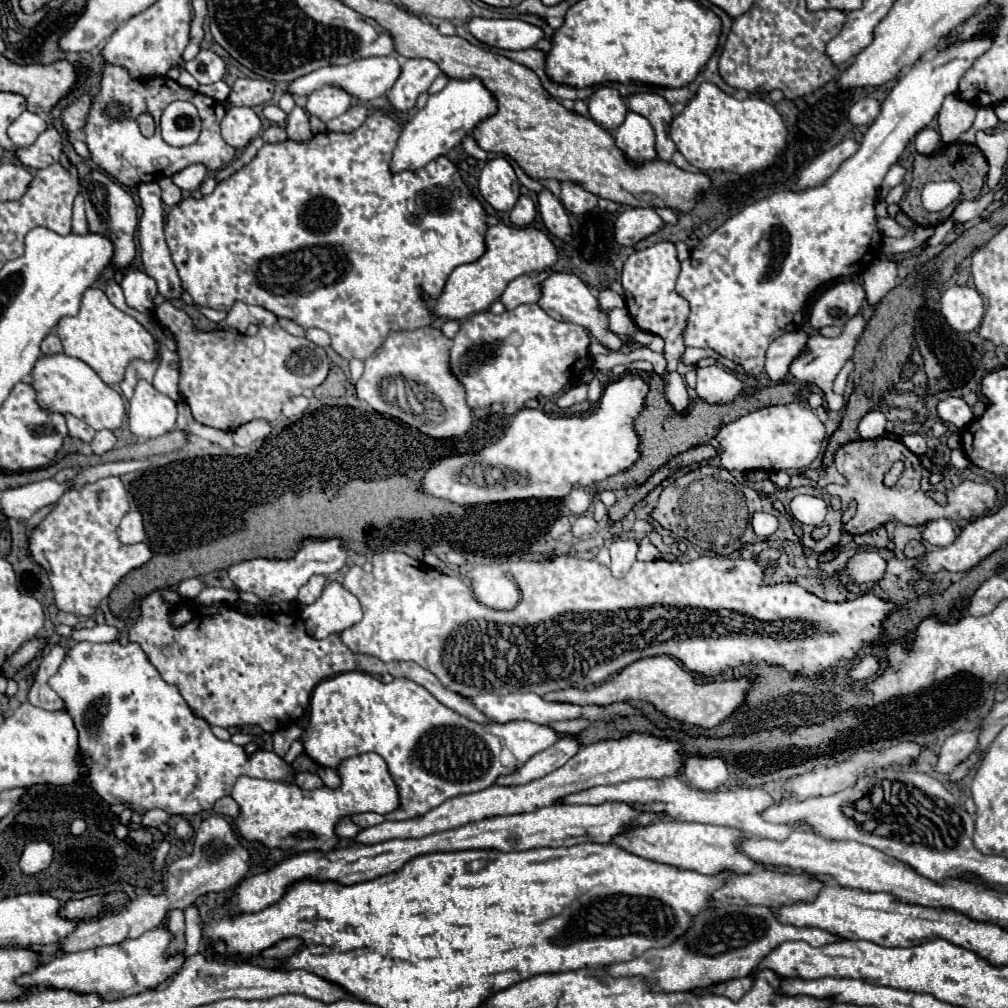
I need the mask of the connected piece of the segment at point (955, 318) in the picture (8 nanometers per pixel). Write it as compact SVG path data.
M953 285L941 295L941 313L957 333L971 333L979 327L985 305L975 289L967 285Z

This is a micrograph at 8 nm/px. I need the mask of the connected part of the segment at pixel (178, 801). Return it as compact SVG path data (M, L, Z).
M117 641L113 643L77 643L73 649L69 649L65 661L61 663L59 671L49 679L49 687L53 691L57 691L57 695L65 701L67 705L67 711L69 715L73 717L73 723L75 723L75 729L79 733L79 753L81 753L81 759L83 759L83 765L87 767L87 773L81 777L79 783L91 787L103 801L107 803L121 803L125 807L129 807L133 813L137 815L145 815L147 811L151 809L163 809L167 811L169 815L195 815L195 813L201 813L201 811L209 811L213 809L215 801L219 801L221 797L227 797L235 785L235 781L241 777L241 775L247 775L247 777L257 777L257 779L273 779L273 781L287 781L287 783L293 783L293 777L291 777L291 765L283 763L281 757L277 757L275 753L271 751L255 751L253 755L247 755L247 751L231 741L221 741L213 735L211 731L211 725L197 717L195 711L187 705L187 701L181 697L179 689L175 685L169 685L167 681L163 681L161 673L157 673L157 669L149 663L147 655L143 653L143 649L137 645L137 643L127 643L127 645L119 645Z

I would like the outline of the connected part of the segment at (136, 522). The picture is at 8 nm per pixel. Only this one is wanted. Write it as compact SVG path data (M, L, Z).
M127 513L123 519L121 519L121 525L119 525L119 531L117 531L119 539L125 543L125 545L133 545L133 543L141 543L145 539L145 531L143 531L143 519L141 519L141 513Z

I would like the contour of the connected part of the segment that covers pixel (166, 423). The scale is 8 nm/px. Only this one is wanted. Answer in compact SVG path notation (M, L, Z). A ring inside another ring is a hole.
M139 381L137 387L135 387L135 393L129 401L129 427L131 427L131 433L141 437L141 439L155 439L155 437L161 437L161 435L173 431L175 421L177 421L177 403L173 399L165 397L163 393L159 393L151 383Z

